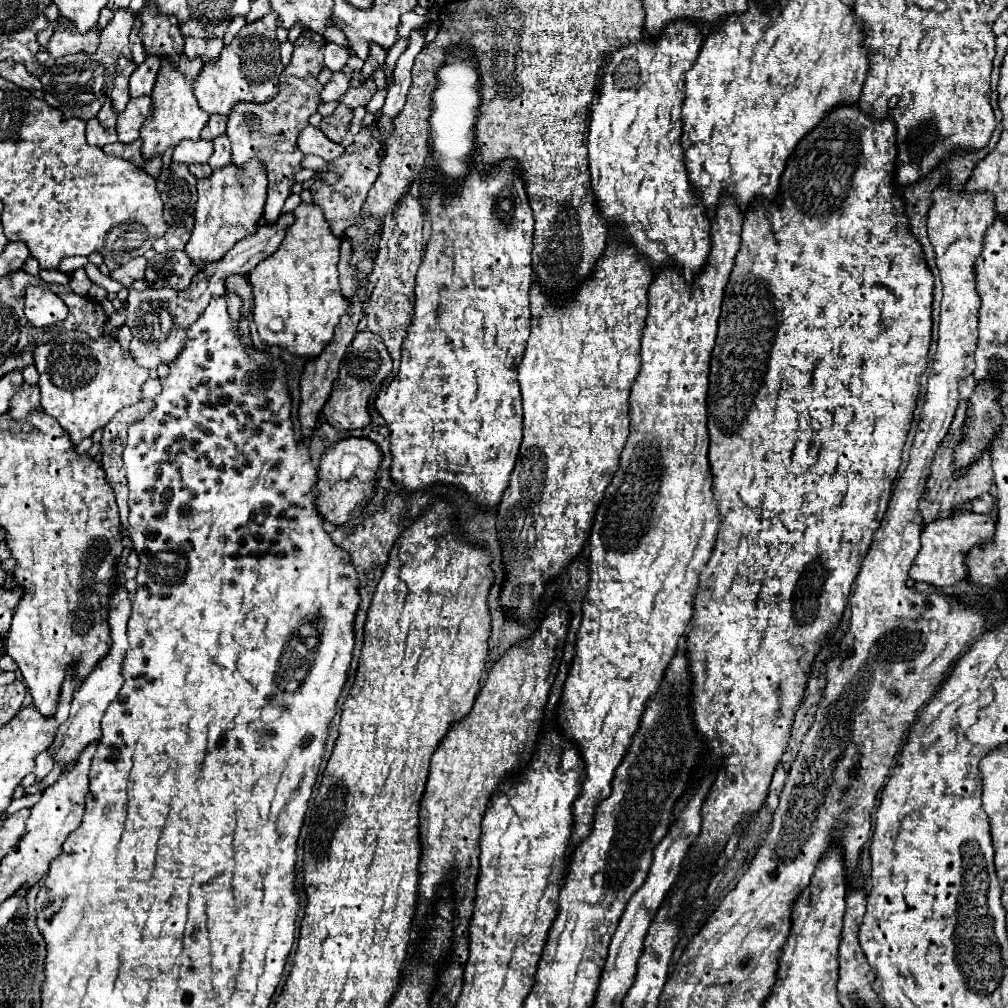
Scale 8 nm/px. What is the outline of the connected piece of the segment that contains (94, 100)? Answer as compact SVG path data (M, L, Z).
M116 10L112 22L100 34L100 44L98 44L96 54L70 54L70 56L58 58L44 72L40 82L46 92L46 102L52 108L62 110L66 118L80 118L84 122L88 122L90 118L96 118L102 104L110 98L110 88L114 86L114 74L118 66L118 56L130 56L132 60L130 44L128 44L132 20L134 16L130 10Z

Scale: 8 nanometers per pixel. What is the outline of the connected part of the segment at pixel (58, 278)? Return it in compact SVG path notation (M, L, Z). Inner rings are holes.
M40 270L40 278L44 282L56 282L56 284L68 284L72 280L70 274L60 272L60 270Z

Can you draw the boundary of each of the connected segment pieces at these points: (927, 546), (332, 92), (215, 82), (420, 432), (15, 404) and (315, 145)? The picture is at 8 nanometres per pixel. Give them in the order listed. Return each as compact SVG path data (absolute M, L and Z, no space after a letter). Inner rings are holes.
M966 510L954 512L954 516L950 516L950 518L936 520L932 524L928 524L922 530L922 548L912 562L910 578L914 582L928 582L938 588L954 586L954 584L966 580L968 566L964 564L964 560L966 560L968 552L972 548L978 548L984 542L992 540L994 534L996 534L996 522L992 520L992 516L974 514L974 512L966 512Z
M340 70L332 74L332 80L324 86L324 92L320 94L322 102L334 102L340 100L346 90L350 88L350 70Z
M270 12L258 22L246 24L230 46L224 46L216 64L204 64L194 82L194 94L198 106L210 114L222 114L228 118L236 102L266 102L278 94L278 80L284 70L280 64L280 42L276 38L278 14Z
M502 162L500 168L492 170L490 174L474 170L462 188L458 188L456 196L446 196L446 192L438 190L430 198L428 216L432 220L432 236L426 244L424 260L416 274L416 304L414 304L414 318L408 328L408 336L402 344L402 364L398 376L390 382L390 386L382 388L376 396L374 408L386 420L390 430L390 452L392 452L392 466L390 466L390 480L402 492L424 492L434 484L450 484L458 486L466 492L466 496L480 508L490 510L500 504L504 490L508 488L510 472L514 468L518 448L522 442L522 402L520 402L520 386L516 380L516 368L524 356L526 340L530 334L530 310L528 310L528 292L532 286L532 232L534 232L534 218L528 204L524 180L520 180L518 168L514 162Z
M28 384L22 386L22 390L10 400L10 408L6 412L6 416L14 422L20 422L24 418L28 418L30 414L34 414L34 410L40 406L40 390L38 386L32 388Z
M306 126L302 130L302 134L298 136L298 148L304 152L304 154L314 154L314 156L320 156L328 162L336 160L338 156L344 154L344 148L332 140L328 140L318 128L314 126Z

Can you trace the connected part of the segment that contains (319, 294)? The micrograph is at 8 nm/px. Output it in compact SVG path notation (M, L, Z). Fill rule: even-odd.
M300 204L294 210L294 224L288 228L278 250L262 260L250 274L254 288L254 322L260 340L270 346L286 348L294 356L314 358L328 340L334 338L334 326L348 310L348 300L340 294L338 284L338 246L340 238L332 236L322 210L316 204Z

